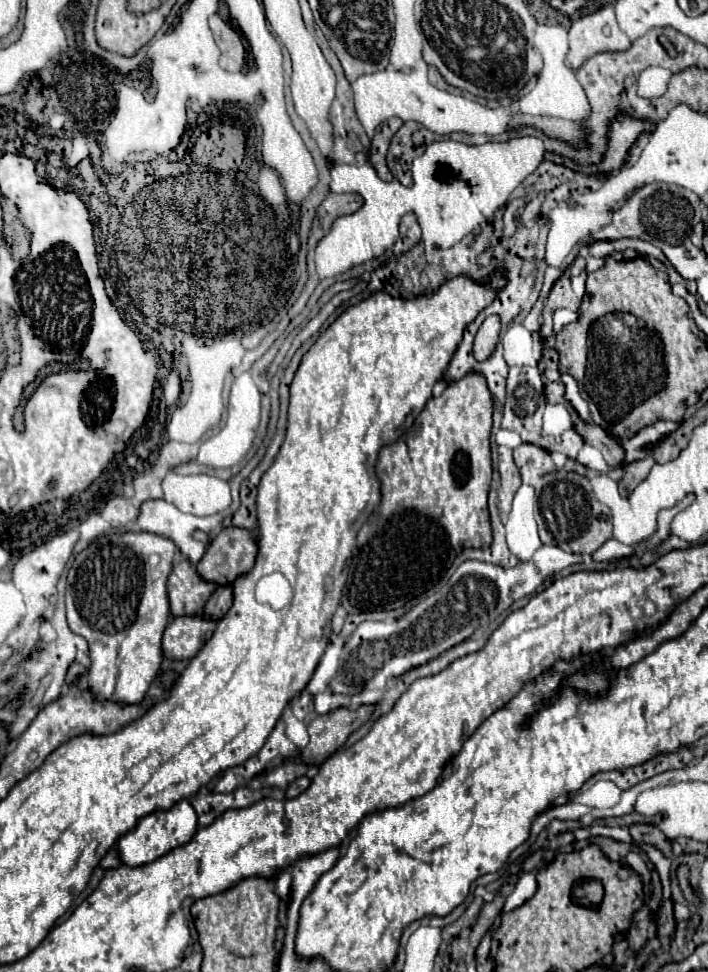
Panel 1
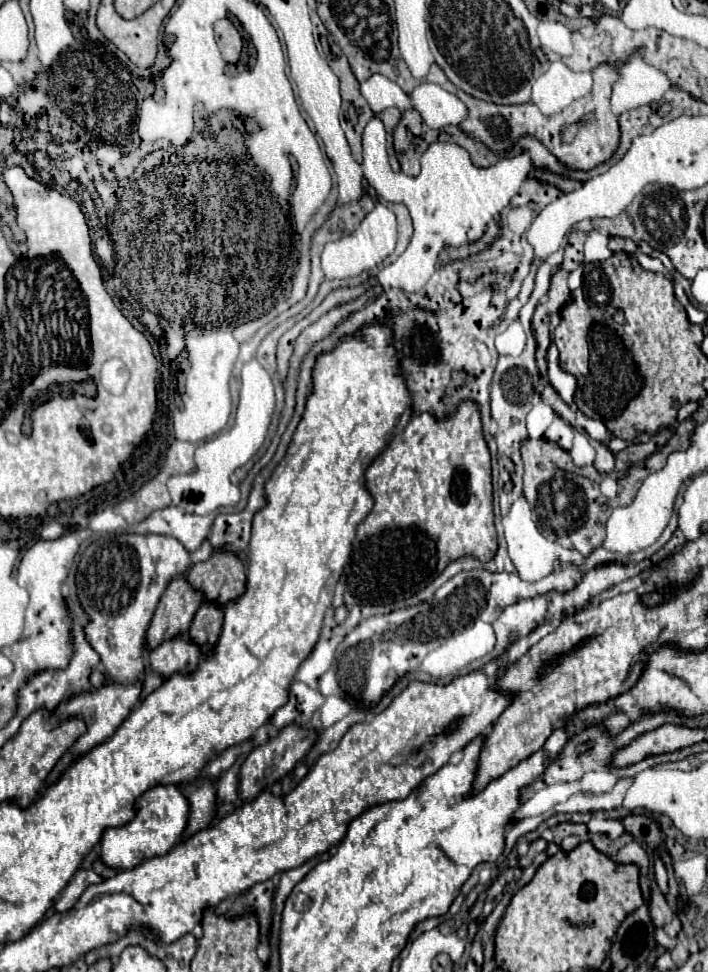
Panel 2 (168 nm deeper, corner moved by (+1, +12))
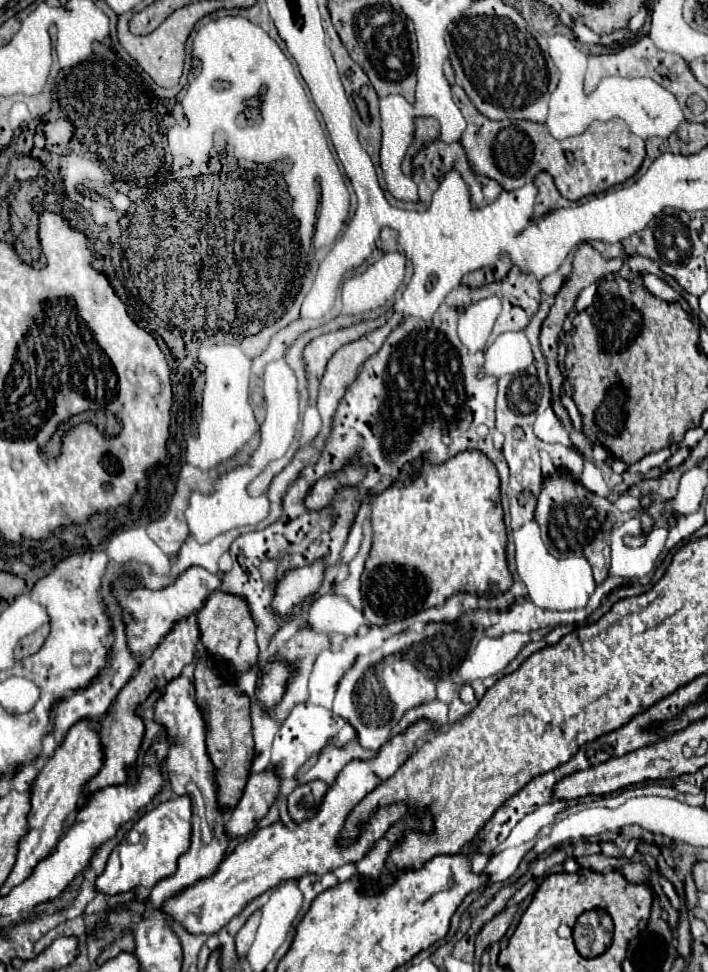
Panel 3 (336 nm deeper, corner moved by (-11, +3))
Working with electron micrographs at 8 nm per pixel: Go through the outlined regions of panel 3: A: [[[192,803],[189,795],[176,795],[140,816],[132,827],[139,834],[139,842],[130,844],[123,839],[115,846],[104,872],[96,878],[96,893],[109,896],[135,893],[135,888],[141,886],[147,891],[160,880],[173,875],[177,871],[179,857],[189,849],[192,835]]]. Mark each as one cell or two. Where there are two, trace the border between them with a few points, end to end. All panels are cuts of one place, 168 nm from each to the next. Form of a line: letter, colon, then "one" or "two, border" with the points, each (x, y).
A: one

